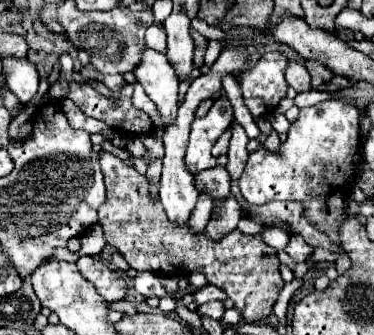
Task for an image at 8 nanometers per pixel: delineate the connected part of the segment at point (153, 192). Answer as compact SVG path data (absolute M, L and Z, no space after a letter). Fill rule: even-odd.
M158 159L154 161L154 163L148 167L148 171L146 171L146 177L148 177L148 183L150 183L150 197L152 197L152 199L158 199L162 166L162 159Z

